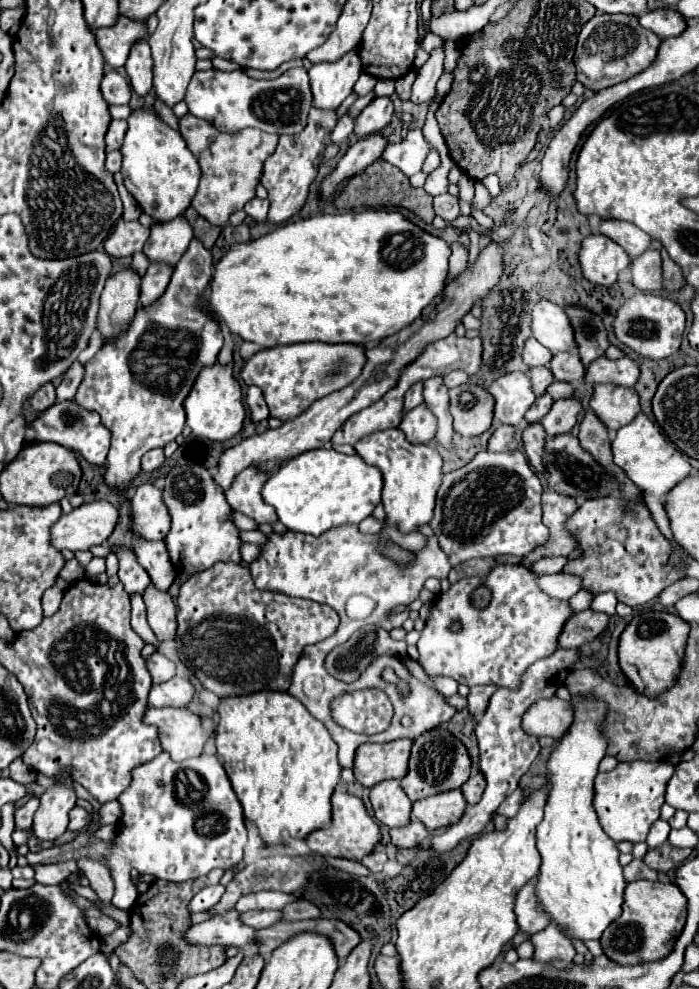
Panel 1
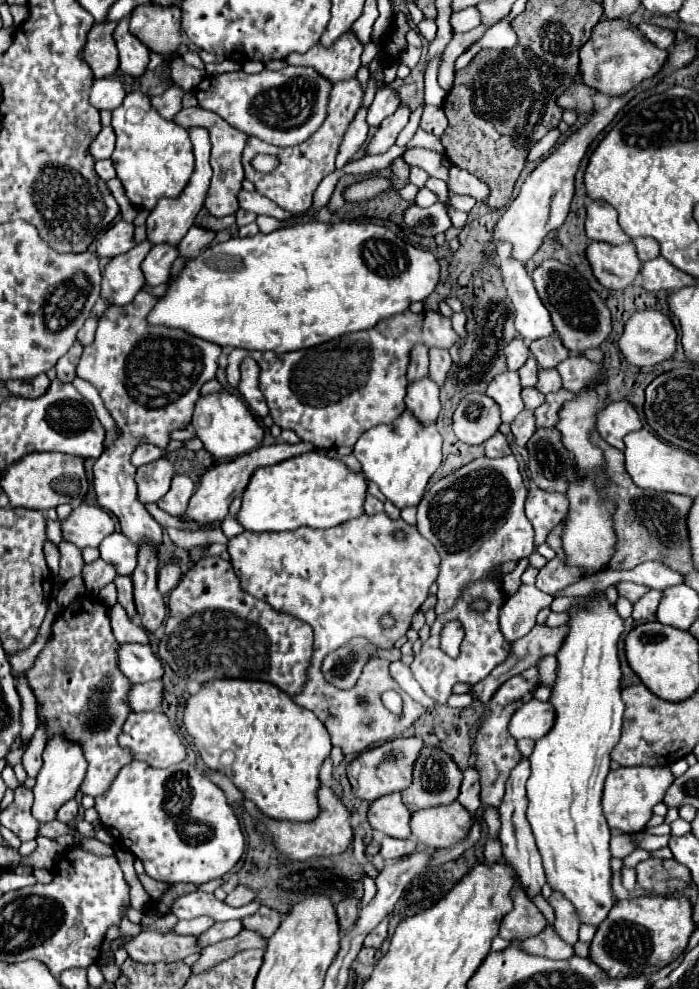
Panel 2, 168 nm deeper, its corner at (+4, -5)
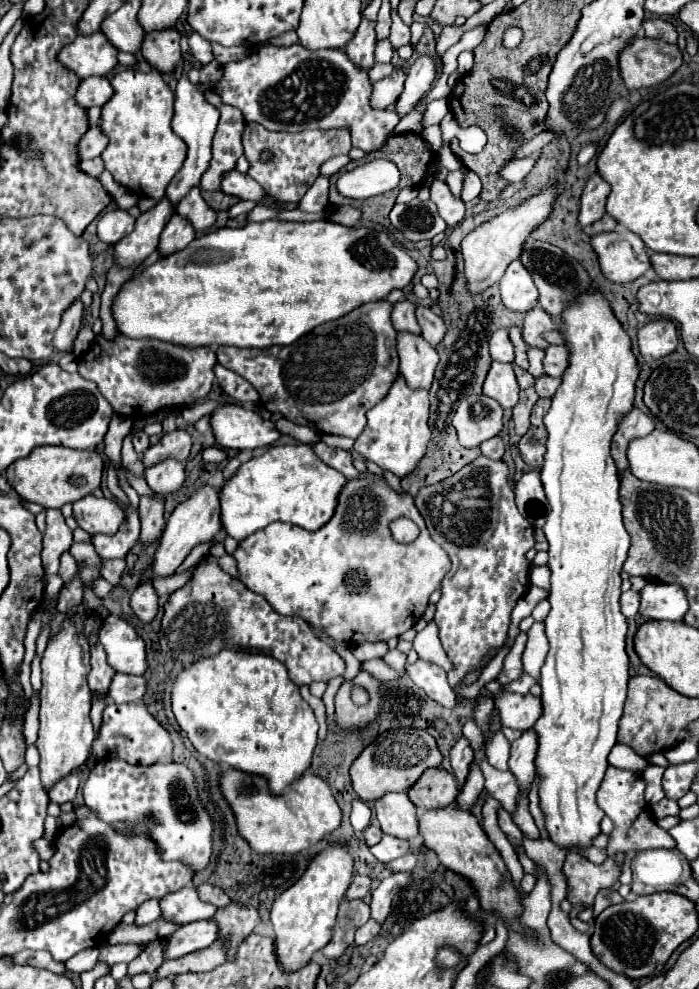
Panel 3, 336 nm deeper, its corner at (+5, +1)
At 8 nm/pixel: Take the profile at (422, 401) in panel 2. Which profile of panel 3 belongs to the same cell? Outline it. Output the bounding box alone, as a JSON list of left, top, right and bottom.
[397,334,439,390]

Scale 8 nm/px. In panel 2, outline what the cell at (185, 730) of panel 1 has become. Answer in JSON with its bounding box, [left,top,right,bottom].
[118,710,186,768]

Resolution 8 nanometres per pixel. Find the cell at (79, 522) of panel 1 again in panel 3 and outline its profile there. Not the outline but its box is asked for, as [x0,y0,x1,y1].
[73,496,125,534]

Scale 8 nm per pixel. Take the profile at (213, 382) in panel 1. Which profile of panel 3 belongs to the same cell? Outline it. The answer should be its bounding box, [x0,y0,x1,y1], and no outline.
[211,404,281,450]

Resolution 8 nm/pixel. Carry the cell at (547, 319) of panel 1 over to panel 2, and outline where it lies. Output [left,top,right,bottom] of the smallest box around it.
[498,244,554,342]

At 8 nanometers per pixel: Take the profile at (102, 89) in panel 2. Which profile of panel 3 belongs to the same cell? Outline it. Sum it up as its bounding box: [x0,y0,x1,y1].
[75,76,115,108]

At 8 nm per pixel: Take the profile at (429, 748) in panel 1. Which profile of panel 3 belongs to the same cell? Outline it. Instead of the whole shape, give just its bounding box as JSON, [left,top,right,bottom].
[407,766,459,810]

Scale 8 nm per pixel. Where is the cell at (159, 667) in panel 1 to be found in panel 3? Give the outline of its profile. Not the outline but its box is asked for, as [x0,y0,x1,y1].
[99,614,149,674]

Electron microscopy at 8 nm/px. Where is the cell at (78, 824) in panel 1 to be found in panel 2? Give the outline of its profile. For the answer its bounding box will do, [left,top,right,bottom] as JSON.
[56,798,78,824]

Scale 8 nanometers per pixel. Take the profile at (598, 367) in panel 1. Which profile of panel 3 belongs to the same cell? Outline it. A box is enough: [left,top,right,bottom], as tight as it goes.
[545,346,569,378]

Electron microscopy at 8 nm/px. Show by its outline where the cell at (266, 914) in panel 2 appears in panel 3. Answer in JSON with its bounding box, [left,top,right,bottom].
[213,902,261,960]

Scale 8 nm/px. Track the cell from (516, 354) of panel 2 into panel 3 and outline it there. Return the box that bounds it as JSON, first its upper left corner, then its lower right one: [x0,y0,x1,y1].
[489,330,515,362]

